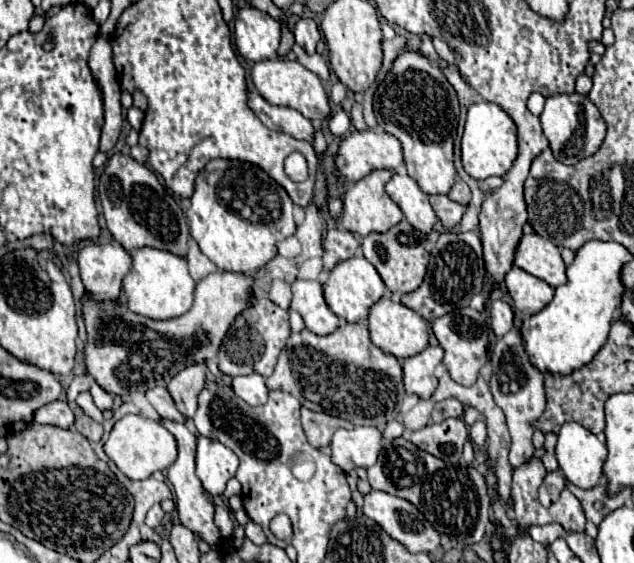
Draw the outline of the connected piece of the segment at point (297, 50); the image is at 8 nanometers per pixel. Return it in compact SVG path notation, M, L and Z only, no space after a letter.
M294 44L292 46L292 52L296 54L296 58L298 58L298 62L304 66L304 68L308 68L308 70L312 70L314 74L318 74L322 80L326 80L328 76L330 76L330 70L328 70L328 64L326 64L326 60L322 58L322 56L308 56L298 44Z

